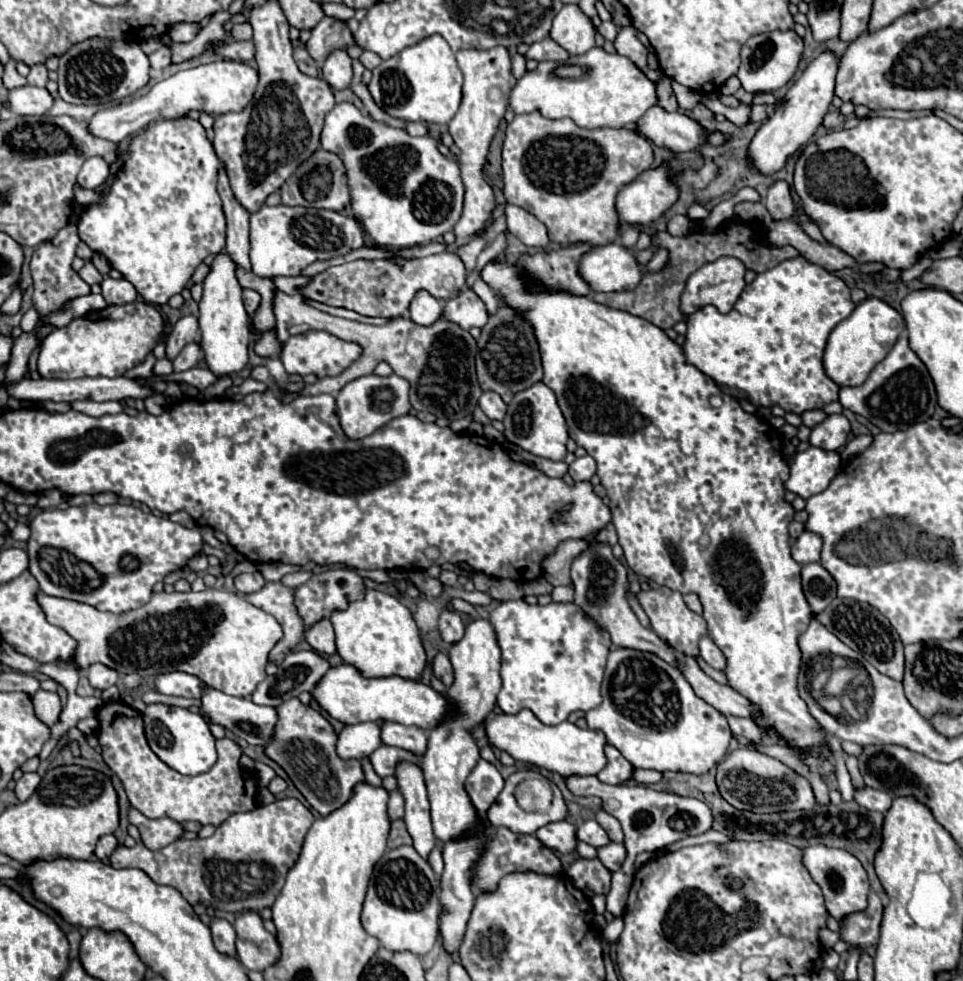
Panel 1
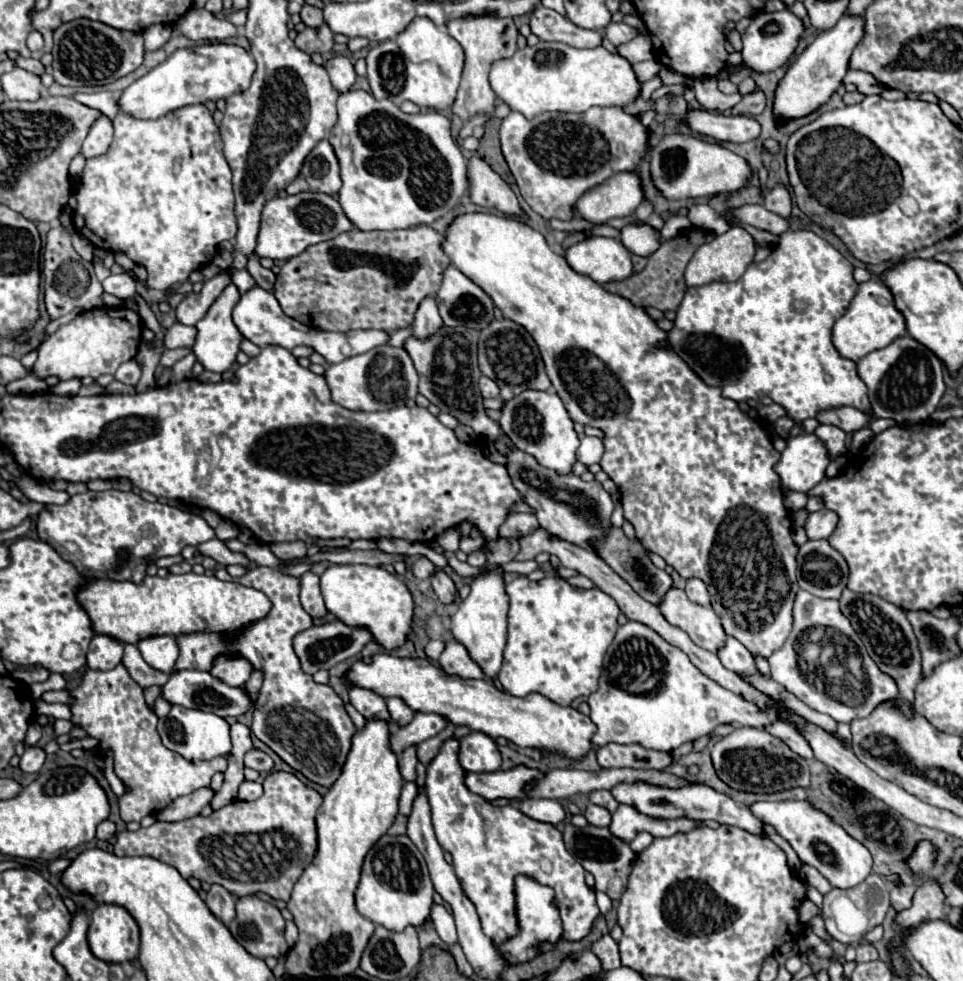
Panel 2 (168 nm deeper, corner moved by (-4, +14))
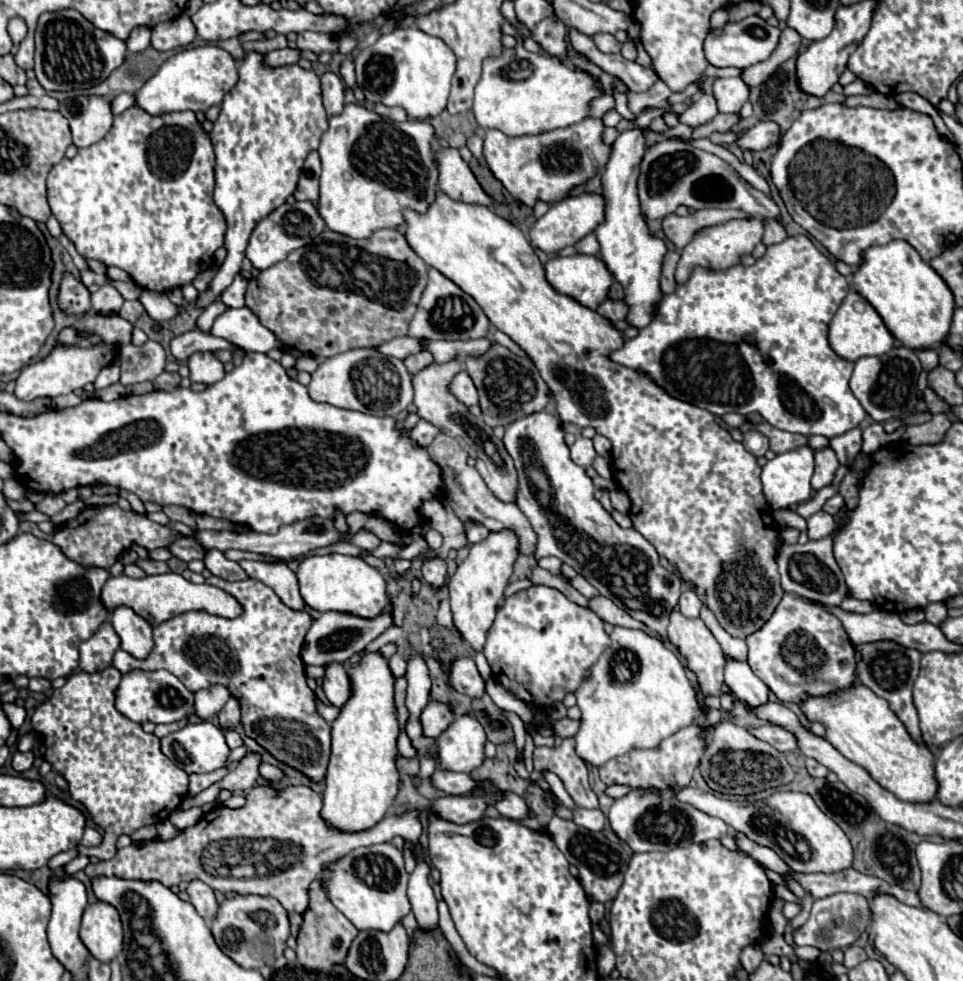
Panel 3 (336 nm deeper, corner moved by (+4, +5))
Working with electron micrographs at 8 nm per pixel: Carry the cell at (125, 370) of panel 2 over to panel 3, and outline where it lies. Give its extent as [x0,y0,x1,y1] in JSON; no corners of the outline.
[94,365,120,389]

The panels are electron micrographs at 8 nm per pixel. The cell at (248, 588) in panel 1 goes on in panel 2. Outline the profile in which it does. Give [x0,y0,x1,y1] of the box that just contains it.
[196,538,250,566]

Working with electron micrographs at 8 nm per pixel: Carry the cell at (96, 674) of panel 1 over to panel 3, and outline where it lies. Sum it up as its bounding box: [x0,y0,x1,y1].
[78,623,120,673]

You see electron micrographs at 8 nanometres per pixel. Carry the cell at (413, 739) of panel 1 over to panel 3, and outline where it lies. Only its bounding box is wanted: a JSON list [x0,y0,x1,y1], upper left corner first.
[324,663,350,707]

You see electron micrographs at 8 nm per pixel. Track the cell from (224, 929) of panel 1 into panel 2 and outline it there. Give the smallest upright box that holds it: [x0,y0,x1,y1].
[206,884,234,924]

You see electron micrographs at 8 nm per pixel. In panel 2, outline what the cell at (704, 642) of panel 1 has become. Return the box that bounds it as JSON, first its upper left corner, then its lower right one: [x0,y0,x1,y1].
[718,636,760,676]

